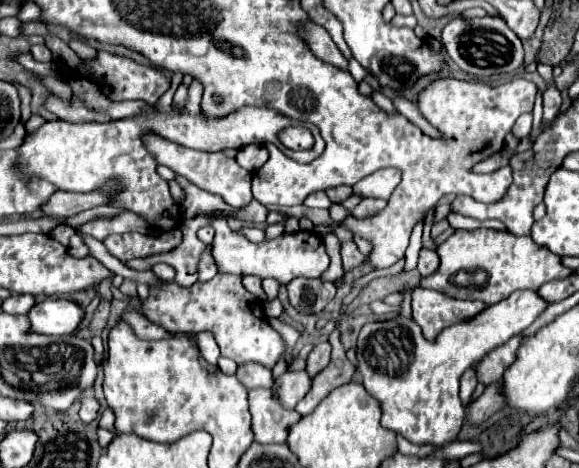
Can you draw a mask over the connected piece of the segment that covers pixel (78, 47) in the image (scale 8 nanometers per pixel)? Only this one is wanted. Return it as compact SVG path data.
M80 38L72 39L69 46L85 61L92 61L96 57L97 51Z

